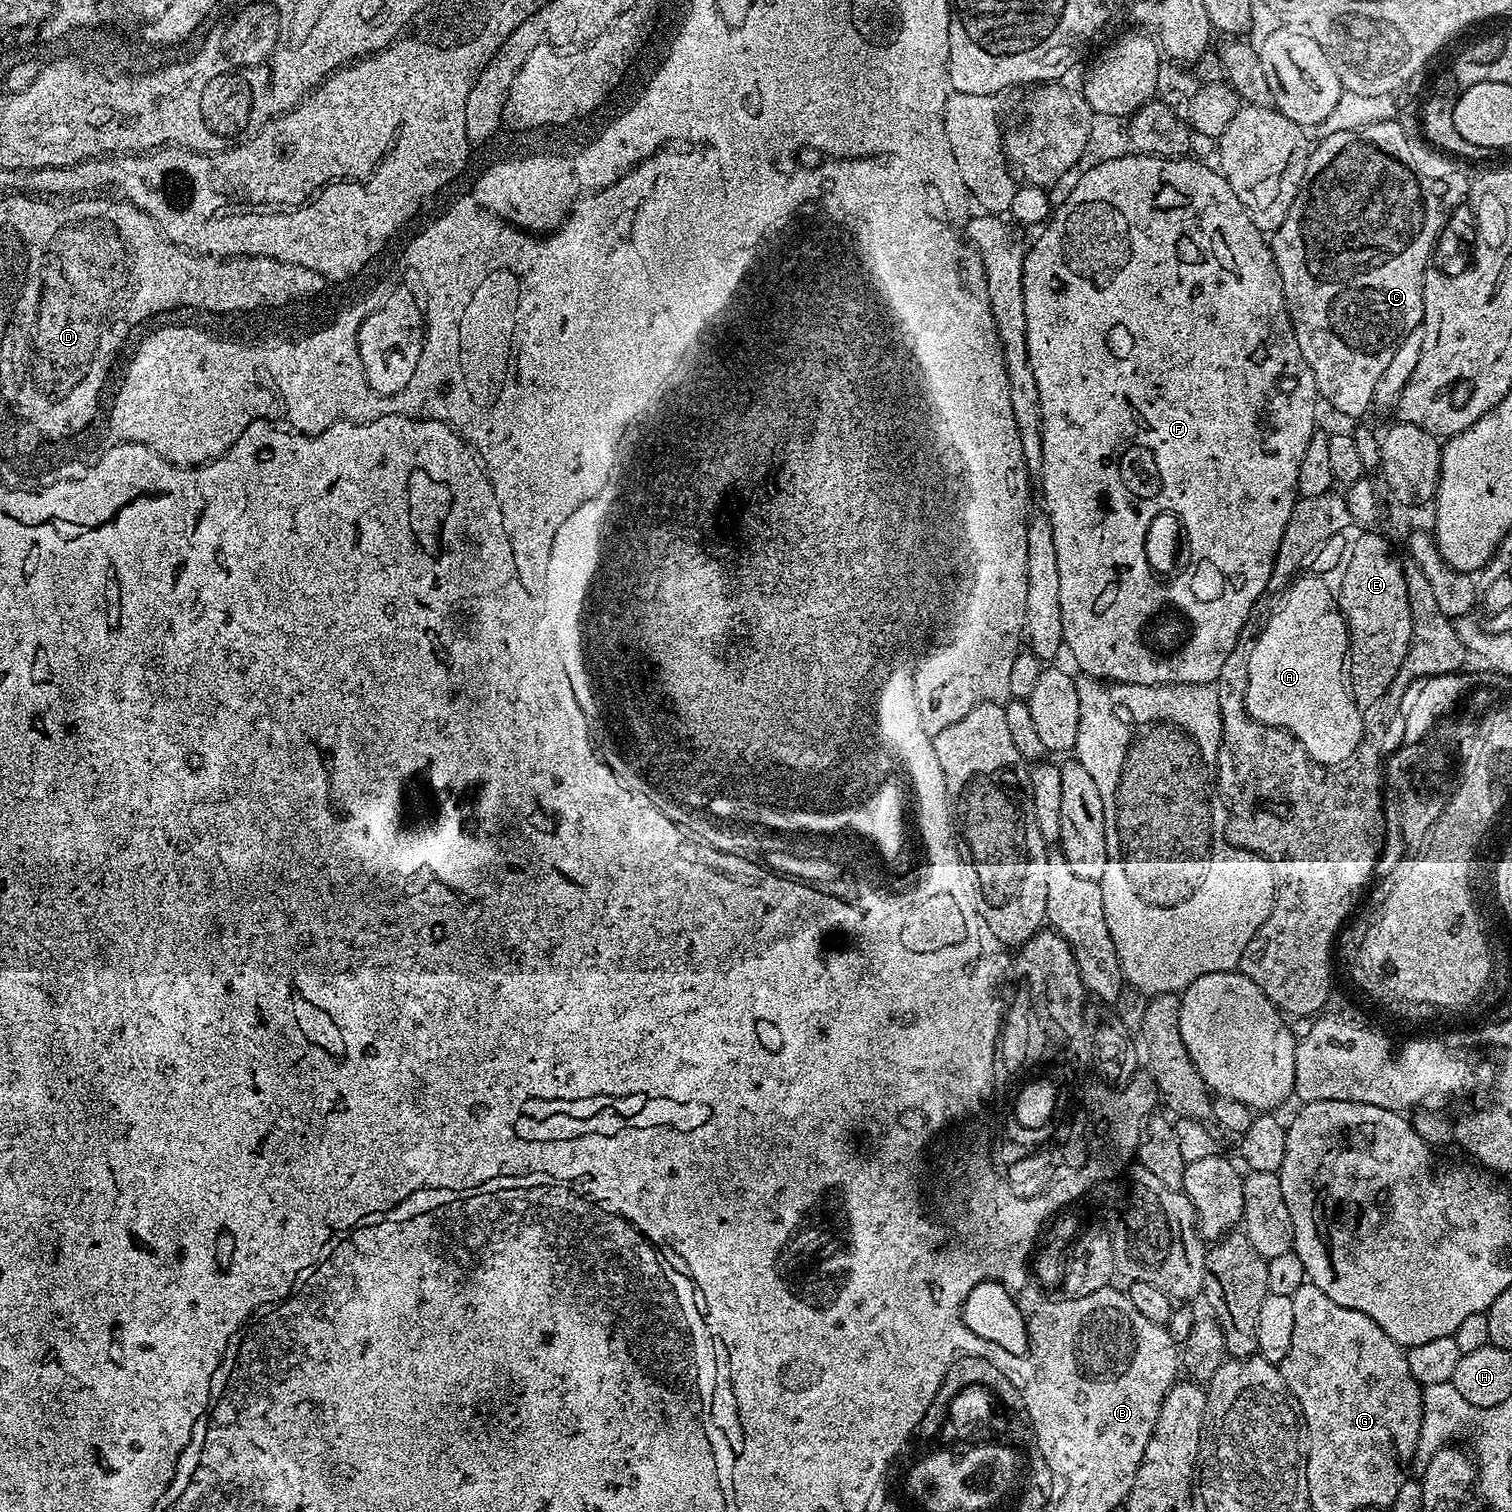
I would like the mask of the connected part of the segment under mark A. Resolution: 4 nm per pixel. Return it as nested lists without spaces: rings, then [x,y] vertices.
[[[1308,576],[1299,577],[1291,583],[1282,606],[1271,619],[1265,621],[1263,631],[1246,658],[1251,707],[1252,712],[1263,720],[1296,728],[1302,738],[1302,746],[1310,750],[1314,758],[1342,762],[1352,752],[1364,725],[1364,720],[1356,720],[1356,712],[1352,712],[1352,704],[1348,704],[1344,688],[1340,688],[1340,672],[1346,667],[1348,655],[1348,625],[1333,587],[1331,590],[1323,577]]]

